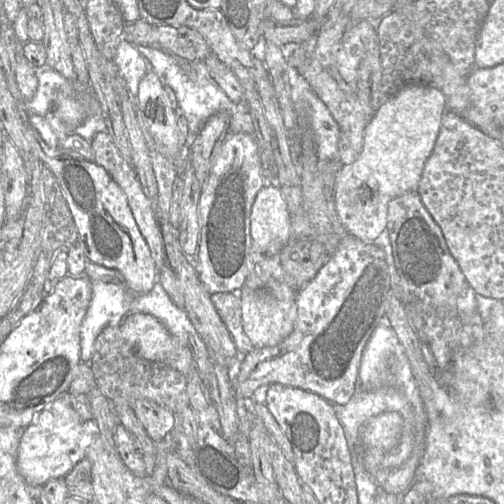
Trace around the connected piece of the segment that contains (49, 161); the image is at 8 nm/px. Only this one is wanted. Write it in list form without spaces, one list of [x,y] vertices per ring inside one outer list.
[[[15,74],[8,76],[6,82],[17,112],[26,127],[26,138],[32,146],[33,153],[57,179],[77,226],[79,239],[86,246],[88,259],[97,265],[119,272],[133,294],[149,292],[157,281],[155,261],[122,189],[109,173],[95,162],[83,159],[79,154],[67,154],[63,149],[48,147],[30,125],[29,113],[18,89]]]

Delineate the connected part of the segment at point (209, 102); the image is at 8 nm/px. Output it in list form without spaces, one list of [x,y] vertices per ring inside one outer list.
[[[135,45],[135,47],[149,63],[150,71],[153,71],[159,81],[163,85],[170,87],[175,93],[178,106],[187,119],[191,137],[194,136],[205,120],[220,112],[227,113],[230,116],[229,131],[253,133],[254,127],[252,118],[246,111],[245,107],[237,105],[231,101],[223,90],[221,90],[215,83],[199,85],[193,82],[177,64],[171,54],[157,47],[144,45]]]

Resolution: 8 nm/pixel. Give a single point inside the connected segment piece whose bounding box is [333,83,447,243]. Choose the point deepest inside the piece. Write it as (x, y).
(397, 141)

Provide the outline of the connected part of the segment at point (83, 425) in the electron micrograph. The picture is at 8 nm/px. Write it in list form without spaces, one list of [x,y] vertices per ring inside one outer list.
[[[73,394],[64,396],[40,411],[22,429],[17,451],[16,465],[24,480],[33,486],[66,476],[76,464],[86,458],[87,449],[92,442],[97,426],[91,421],[83,421],[72,404]]]

